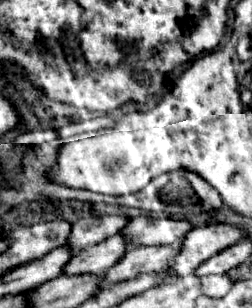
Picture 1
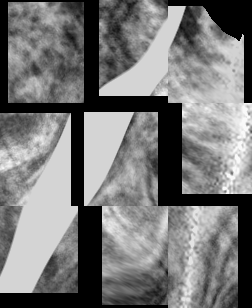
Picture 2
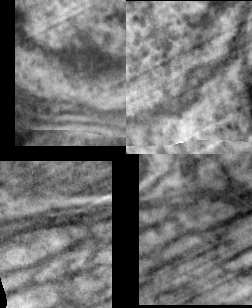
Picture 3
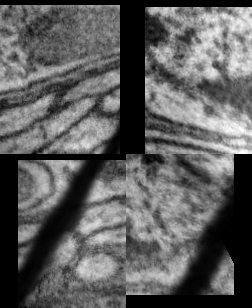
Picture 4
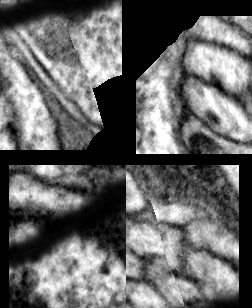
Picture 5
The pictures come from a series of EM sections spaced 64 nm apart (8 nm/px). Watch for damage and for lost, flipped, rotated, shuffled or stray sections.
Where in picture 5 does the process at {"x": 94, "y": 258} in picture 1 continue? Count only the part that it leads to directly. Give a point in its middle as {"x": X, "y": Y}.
{"x": 141, "y": 294}

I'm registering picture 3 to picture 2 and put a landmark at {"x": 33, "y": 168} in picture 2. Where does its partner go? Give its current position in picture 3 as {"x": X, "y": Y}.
{"x": 81, "y": 110}

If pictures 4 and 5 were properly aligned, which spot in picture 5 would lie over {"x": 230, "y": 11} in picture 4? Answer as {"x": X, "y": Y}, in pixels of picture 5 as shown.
{"x": 58, "y": 298}

